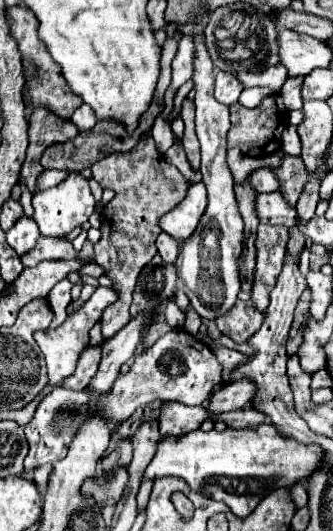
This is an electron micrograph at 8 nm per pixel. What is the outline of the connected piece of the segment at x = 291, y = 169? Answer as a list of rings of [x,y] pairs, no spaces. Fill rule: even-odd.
[[[278,151],[278,155],[282,157],[282,167],[274,171],[278,171],[278,179],[282,181],[280,193],[294,205],[298,195],[302,193],[302,185],[306,183],[306,167],[300,157],[290,157],[282,151]]]

